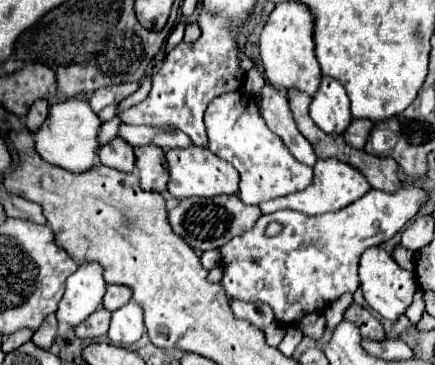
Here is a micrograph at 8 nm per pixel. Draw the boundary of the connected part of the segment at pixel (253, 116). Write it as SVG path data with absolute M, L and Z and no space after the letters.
M230 92L214 98L208 105L205 124L208 136L207 148L230 162L240 174L240 200L244 204L260 204L278 196L286 196L304 190L312 182L312 168L292 160L288 148L278 134L274 134L264 118L254 96L244 92Z

